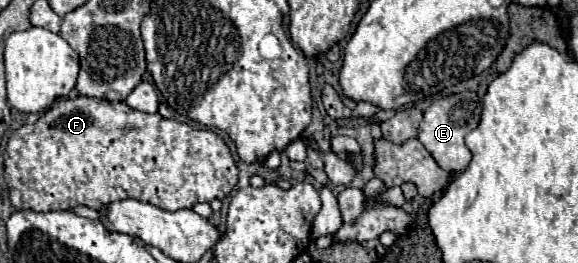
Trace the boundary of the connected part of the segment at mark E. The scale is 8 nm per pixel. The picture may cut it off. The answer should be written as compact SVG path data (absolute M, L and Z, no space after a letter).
M464 90L448 98L436 100L430 108L424 110L424 118L418 128L418 140L432 154L432 158L438 162L442 170L462 172L470 164L472 154L464 144L464 136L480 124L480 114L482 114L482 100L472 90Z

